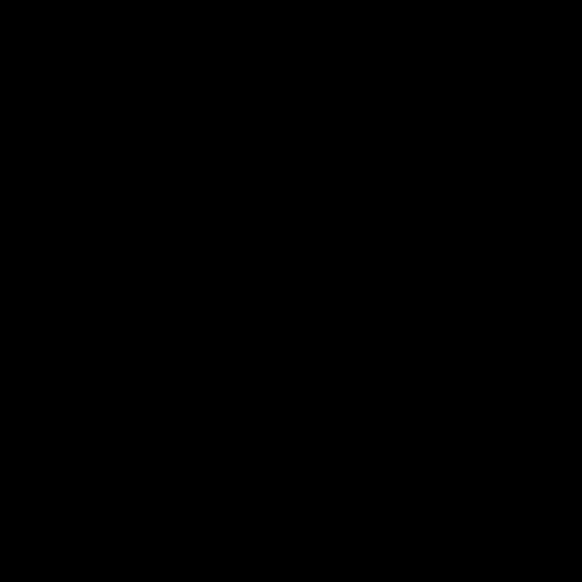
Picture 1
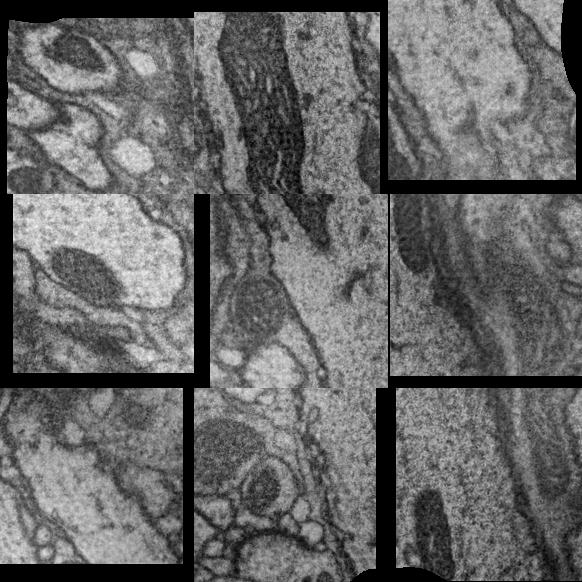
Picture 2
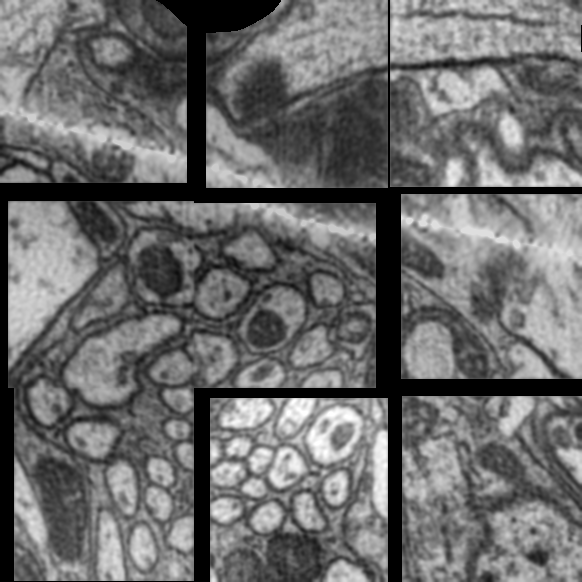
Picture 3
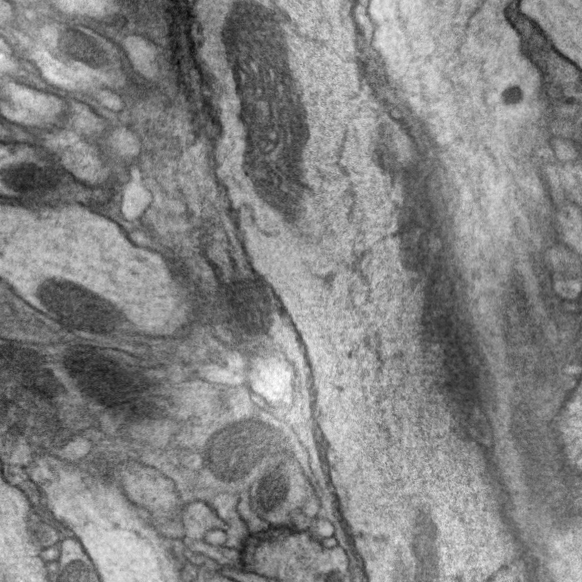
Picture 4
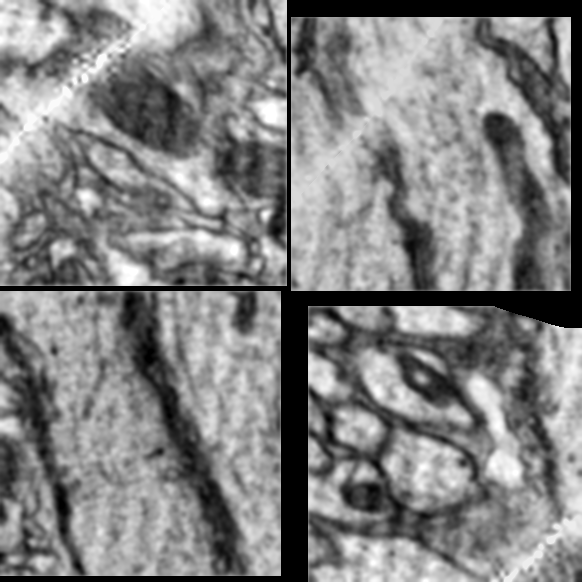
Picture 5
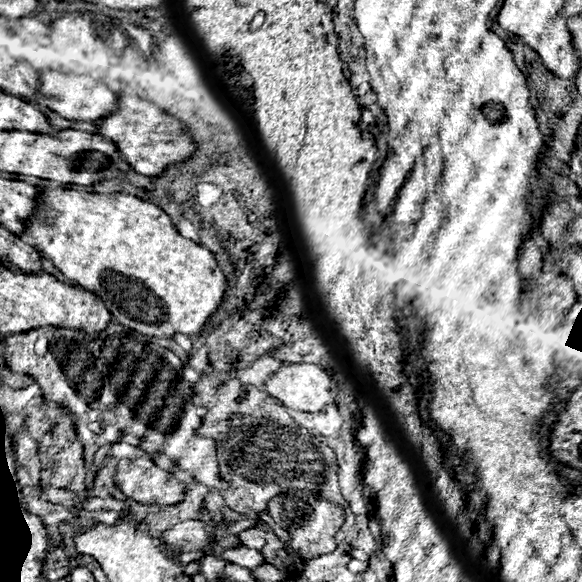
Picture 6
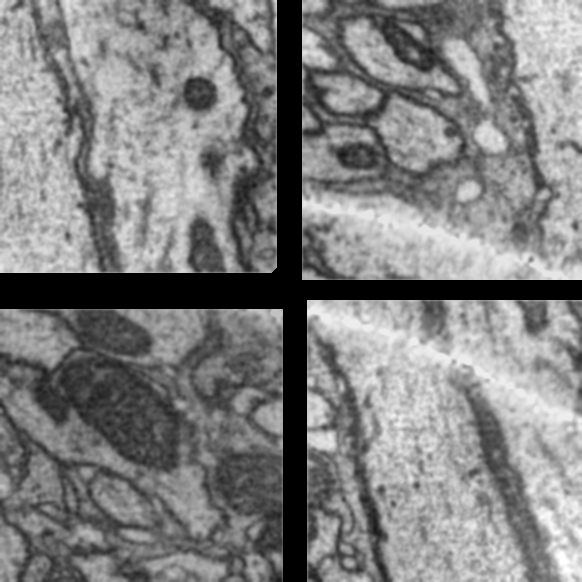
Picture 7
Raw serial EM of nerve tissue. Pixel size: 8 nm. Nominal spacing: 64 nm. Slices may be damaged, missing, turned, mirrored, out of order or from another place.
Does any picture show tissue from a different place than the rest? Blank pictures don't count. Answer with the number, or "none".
3

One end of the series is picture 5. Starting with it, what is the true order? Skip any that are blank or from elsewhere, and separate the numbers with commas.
5, 7, 6, 4, 2

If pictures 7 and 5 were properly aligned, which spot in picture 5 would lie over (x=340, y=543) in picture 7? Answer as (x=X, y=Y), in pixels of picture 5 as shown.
(x=26, y=522)

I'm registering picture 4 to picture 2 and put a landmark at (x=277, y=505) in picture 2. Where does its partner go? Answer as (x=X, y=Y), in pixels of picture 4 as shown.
(x=287, y=500)

